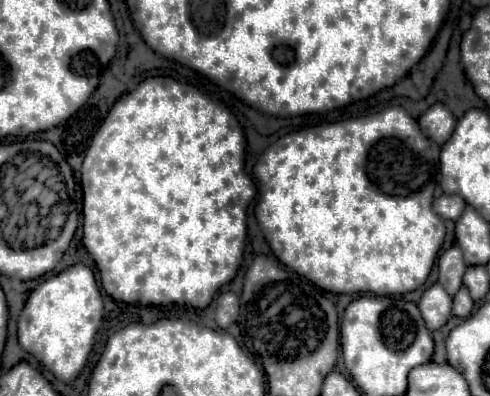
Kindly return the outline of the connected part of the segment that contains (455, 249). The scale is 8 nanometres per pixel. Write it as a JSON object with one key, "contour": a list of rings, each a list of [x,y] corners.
{"contour":[[[452,245],[448,251],[442,253],[438,261],[438,281],[444,285],[446,293],[450,297],[456,295],[456,291],[462,287],[462,275],[466,271],[466,265],[462,261],[462,249],[458,245]]]}

